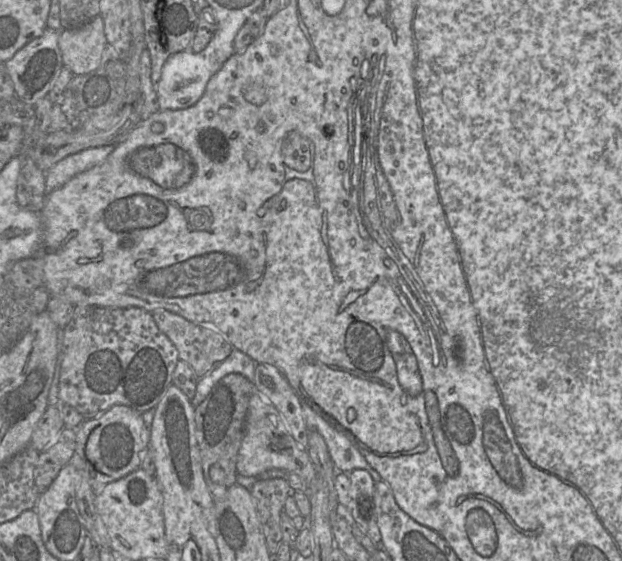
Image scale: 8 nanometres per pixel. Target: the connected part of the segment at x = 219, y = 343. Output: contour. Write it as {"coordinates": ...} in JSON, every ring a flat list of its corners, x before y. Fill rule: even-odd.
{"coordinates":[[156,309,152,313,158,328,171,340,183,360,193,369,199,378,220,366,232,353,232,345,218,332,195,324,186,318,165,309]]}

